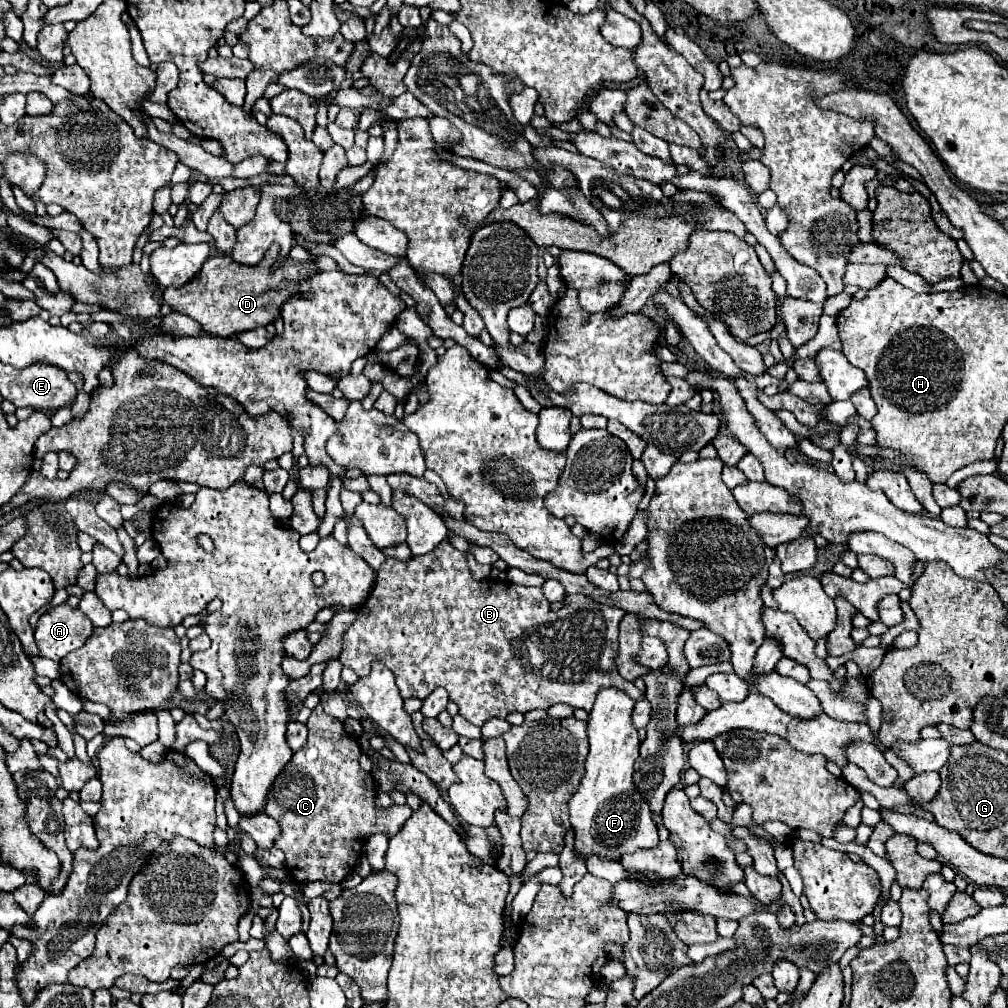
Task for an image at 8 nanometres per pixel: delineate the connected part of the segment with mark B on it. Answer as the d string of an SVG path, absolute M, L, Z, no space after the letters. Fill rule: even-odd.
M449 540L441 542L441 546L437 546L433 552L425 554L425 556L413 556L409 562L401 562L395 558L387 558L387 562L383 564L381 572L377 570L377 578L373 584L373 590L369 594L369 598L355 610L357 618L355 622L343 632L343 644L341 644L341 654L339 654L339 662L343 666L349 666L355 670L357 676L367 676L371 670L371 662L373 660L381 660L397 678L397 686L401 690L403 698L415 696L415 698L425 698L429 696L435 688L443 686L451 700L459 706L461 716L465 716L471 724L475 726L483 726L489 718L507 718L511 712L529 712L535 708L547 708L553 706L557 702L565 702L573 708L583 708L583 710L591 710L597 690L605 688L605 686L621 686L621 690L625 690L631 698L641 698L641 690L633 684L627 682L625 678L621 678L617 664L615 664L615 656L617 656L617 636L619 636L619 620L623 618L625 610L621 608L613 608L613 606L605 606L601 602L595 602L591 598L585 596L575 596L575 602L565 602L565 606L559 612L551 612L549 602L545 600L541 588L527 588L527 586L519 586L513 582L501 582L501 580L473 580L469 570L467 570L467 560L465 554L455 550Z

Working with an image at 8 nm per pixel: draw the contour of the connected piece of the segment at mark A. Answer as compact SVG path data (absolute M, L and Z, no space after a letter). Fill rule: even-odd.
M61 604L39 618L35 626L35 642L41 656L61 662L69 652L85 644L91 630L93 624L89 618L83 618L79 610Z

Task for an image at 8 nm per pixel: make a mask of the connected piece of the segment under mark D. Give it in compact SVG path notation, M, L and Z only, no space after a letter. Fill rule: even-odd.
M271 246L265 254L265 258L257 264L257 266L249 266L249 264L239 264L235 262L231 256L213 256L209 258L203 268L197 272L197 278L189 280L185 286L181 288L167 288L163 292L163 298L169 306L173 306L175 312L187 314L193 320L197 320L205 332L215 334L215 336L233 336L241 330L251 330L257 326L267 326L269 322L273 322L279 316L279 304L289 298L289 294L295 292L309 292L309 286L305 282L305 278L309 278L309 274L315 270L315 264L295 264L289 258L285 260L285 266L281 270L277 270L275 274L269 272L269 266L277 260L277 246Z

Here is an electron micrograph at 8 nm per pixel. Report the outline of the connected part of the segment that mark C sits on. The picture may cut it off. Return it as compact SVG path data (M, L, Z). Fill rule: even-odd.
M323 702L313 708L307 728L307 744L293 754L275 778L265 814L281 824L281 836L275 846L283 850L285 866L295 882L341 882L355 868L365 838L377 832L397 834L413 810L407 804L375 808L377 788L373 776L359 766L359 756L363 754L359 738L351 736L343 722L325 714Z

